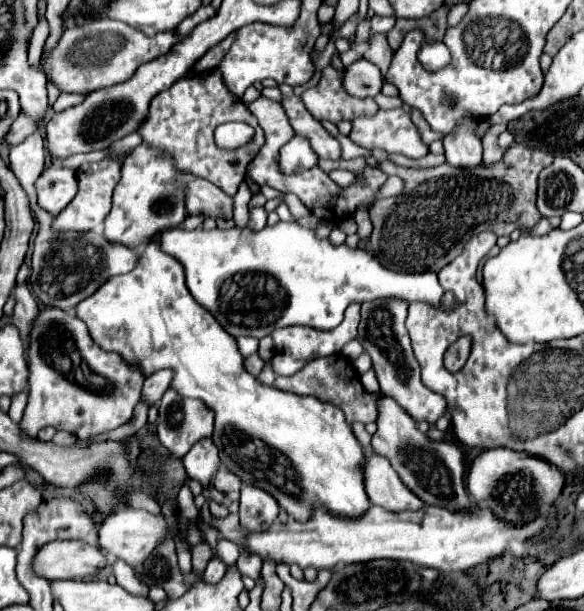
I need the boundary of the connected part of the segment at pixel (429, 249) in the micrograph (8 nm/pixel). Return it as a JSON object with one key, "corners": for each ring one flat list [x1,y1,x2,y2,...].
{"corners":[[513,143,503,159,493,167,475,167,473,171,447,167,447,163,431,169,407,169,399,167,391,161,381,161,377,167,387,175,399,175,405,181,405,189,397,197,379,199,371,207,371,223,373,233,369,237,371,253,379,259,379,263,397,273,423,273,433,271,437,273,441,267,455,259,465,241,481,231,493,231,495,235,509,235,513,229,531,229,539,219,539,211,535,207,537,197,537,175,549,166,554,159,553,153,541,149,529,149,525,145]]}

